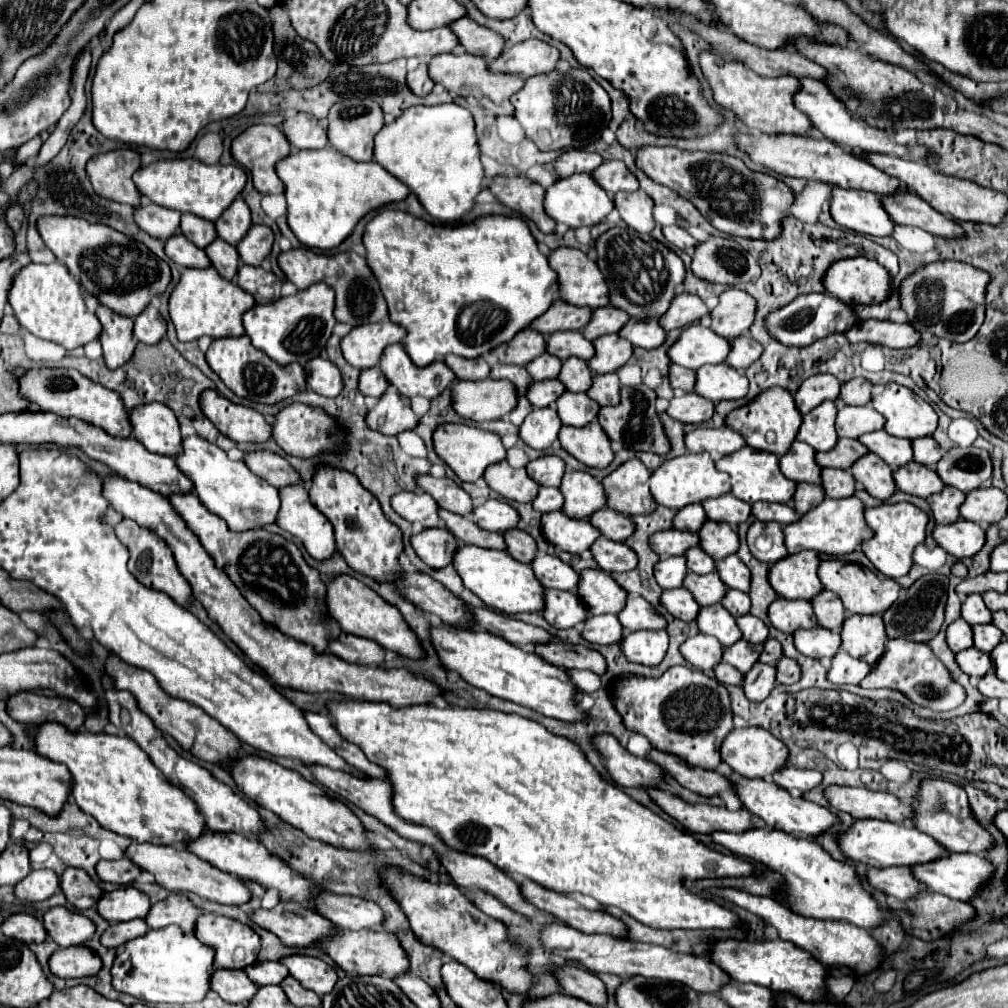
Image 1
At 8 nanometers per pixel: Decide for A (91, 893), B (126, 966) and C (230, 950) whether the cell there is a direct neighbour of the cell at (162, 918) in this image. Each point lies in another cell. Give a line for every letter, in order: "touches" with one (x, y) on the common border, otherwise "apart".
A: apart
B: touches (172, 924)
C: touches (195, 923)

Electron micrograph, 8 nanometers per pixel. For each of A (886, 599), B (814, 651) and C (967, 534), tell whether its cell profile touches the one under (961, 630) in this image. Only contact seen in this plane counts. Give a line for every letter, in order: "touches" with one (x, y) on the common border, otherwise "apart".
A: apart
B: apart
C: apart

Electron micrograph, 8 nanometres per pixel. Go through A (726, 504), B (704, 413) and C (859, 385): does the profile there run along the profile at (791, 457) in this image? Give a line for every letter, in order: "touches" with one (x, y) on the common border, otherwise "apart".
A: apart
B: apart
C: apart

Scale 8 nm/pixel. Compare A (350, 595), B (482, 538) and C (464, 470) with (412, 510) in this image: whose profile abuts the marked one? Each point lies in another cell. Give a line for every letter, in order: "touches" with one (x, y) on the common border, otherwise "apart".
A: apart
B: touches (439, 517)
C: apart

